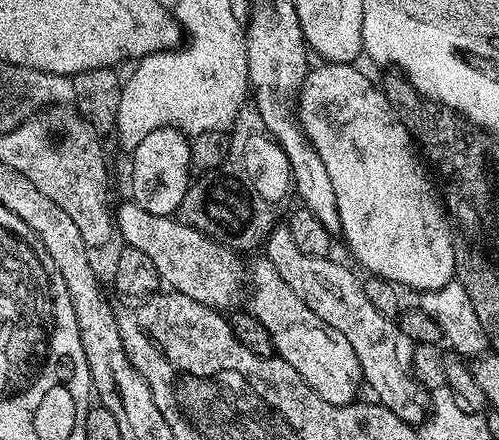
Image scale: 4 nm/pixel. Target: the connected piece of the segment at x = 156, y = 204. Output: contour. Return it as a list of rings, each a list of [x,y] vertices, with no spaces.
[[[161,126],[148,132],[148,136],[140,140],[138,147],[132,151],[134,163],[130,166],[130,190],[134,193],[131,195],[133,201],[140,204],[140,208],[148,208],[148,212],[153,214],[173,215],[177,211],[182,194],[189,188],[192,181],[190,144],[191,139],[176,126]]]

